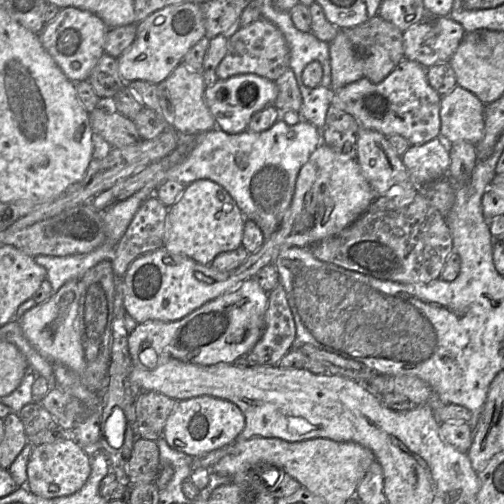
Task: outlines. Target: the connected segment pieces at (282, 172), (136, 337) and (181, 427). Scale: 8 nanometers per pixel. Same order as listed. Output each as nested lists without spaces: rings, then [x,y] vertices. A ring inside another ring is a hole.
[[[283,112],[266,131],[252,133],[243,131],[228,134],[219,128],[196,134],[196,145],[189,156],[164,174],[164,181],[176,180],[188,185],[196,180],[208,179],[223,187],[236,202],[246,220],[253,221],[262,231],[264,238],[270,237],[281,225],[290,207],[300,169],[319,146],[320,130],[306,120],[289,126],[283,120]]]
[[[249,279],[180,320],[140,323],[128,337],[132,363],[141,369],[148,369],[140,362],[139,355],[143,350],[152,348],[159,356],[159,362],[174,358],[202,366],[233,364],[239,357],[246,356],[262,337],[267,306],[268,293],[256,280]]]
[[[205,395],[178,401],[167,418],[163,437],[172,449],[190,457],[196,457],[232,445],[244,427],[245,418],[237,405],[227,400]]]

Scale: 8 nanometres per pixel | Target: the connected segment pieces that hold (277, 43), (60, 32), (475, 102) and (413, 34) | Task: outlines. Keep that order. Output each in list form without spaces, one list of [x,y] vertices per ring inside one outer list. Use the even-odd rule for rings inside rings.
[[[260,17],[245,27],[236,26],[228,34],[226,55],[215,71],[222,80],[239,74],[256,74],[275,81],[289,66],[289,48],[282,32],[271,21]]]
[[[75,7],[60,9],[55,19],[38,34],[43,47],[53,57],[64,74],[74,83],[88,80],[94,67],[105,53],[106,34],[110,28],[92,12]]]
[[[456,85],[455,88],[441,98],[441,136],[451,143],[457,141],[468,141],[478,144],[484,136],[485,104],[467,89]]]
[[[448,16],[429,17],[403,32],[404,57],[428,68],[449,62],[466,32]]]

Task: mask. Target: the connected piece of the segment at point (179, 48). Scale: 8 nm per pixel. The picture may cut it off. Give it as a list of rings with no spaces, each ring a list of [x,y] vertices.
[[[187,2],[169,5],[137,23],[134,42],[117,58],[119,73],[125,83],[142,80],[158,84],[182,63],[187,52],[206,34],[200,4]]]

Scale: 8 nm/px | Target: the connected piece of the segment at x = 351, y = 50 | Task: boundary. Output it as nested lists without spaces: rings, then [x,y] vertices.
[[[343,29],[329,43],[329,54],[333,91],[364,77],[364,60]]]

